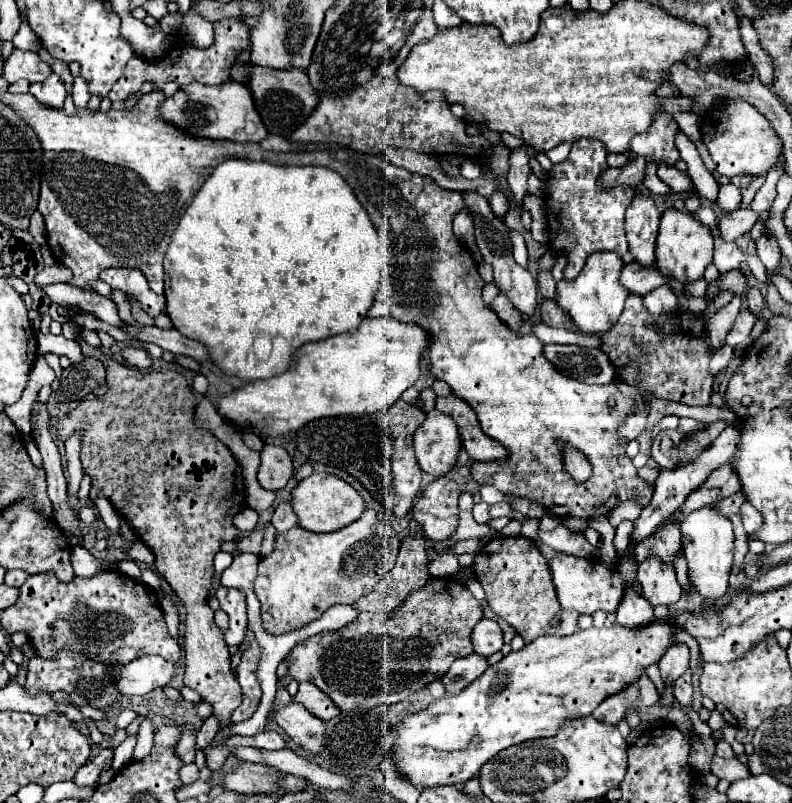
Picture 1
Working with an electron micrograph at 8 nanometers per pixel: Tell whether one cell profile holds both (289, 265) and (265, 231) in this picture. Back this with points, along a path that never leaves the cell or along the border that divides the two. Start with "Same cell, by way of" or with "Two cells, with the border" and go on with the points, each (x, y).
Same cell, by way of (286, 264), (282, 254)

